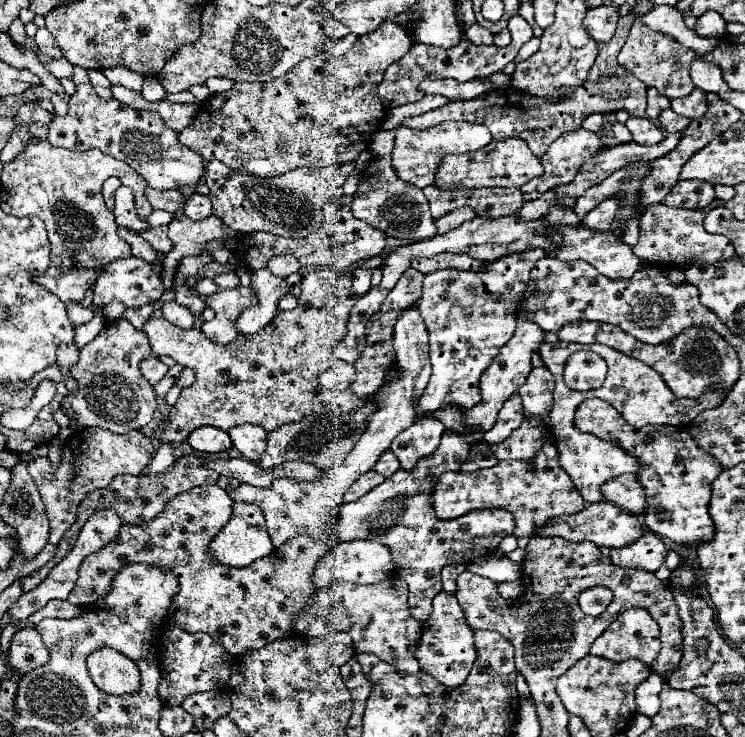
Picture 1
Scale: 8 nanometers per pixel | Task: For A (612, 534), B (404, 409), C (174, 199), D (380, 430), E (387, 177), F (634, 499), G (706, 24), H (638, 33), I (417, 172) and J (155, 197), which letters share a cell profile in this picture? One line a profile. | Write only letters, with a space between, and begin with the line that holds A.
A
B D
C J
E
F
G
H
I

